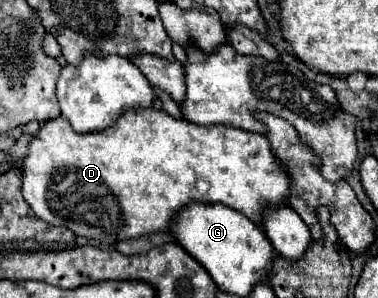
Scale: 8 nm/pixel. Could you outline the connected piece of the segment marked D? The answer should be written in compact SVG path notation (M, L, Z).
M156 108L126 110L110 130L94 134L74 132L64 116L46 120L30 140L20 170L22 196L36 210L38 218L46 218L54 226L66 226L74 234L110 248L120 240L168 230L172 216L194 200L220 202L260 222L264 206L286 204L290 190L290 178L286 178L276 158L272 158L266 136L226 124L198 126Z

